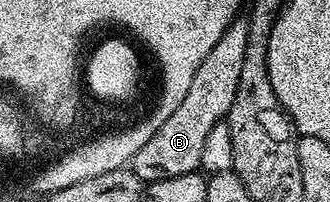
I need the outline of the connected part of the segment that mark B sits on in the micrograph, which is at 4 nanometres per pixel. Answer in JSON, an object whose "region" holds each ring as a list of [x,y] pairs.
{"region":[[[237,18],[231,26],[218,38],[218,42],[210,49],[210,54],[202,58],[202,66],[198,66],[194,78],[190,81],[190,90],[186,90],[186,98],[158,126],[154,138],[134,154],[131,170],[145,185],[158,182],[162,178],[178,178],[182,174],[190,174],[200,168],[202,145],[210,130],[227,117],[230,106],[234,102],[234,94],[238,90],[238,78],[242,78],[242,58],[246,56],[248,45],[247,19]]]}

